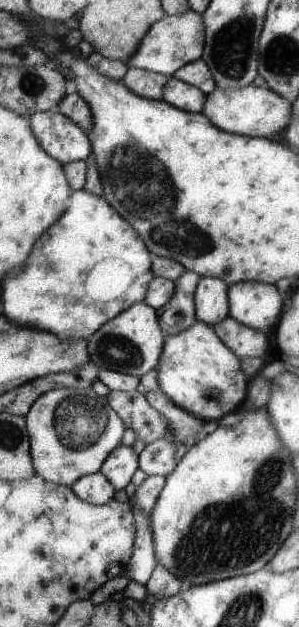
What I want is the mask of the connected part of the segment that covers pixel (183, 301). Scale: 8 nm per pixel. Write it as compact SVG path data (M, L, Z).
M184 270L184 273L173 281L172 297L160 309L155 309L158 314L159 328L165 337L176 335L194 323L194 293L199 281L199 274Z

